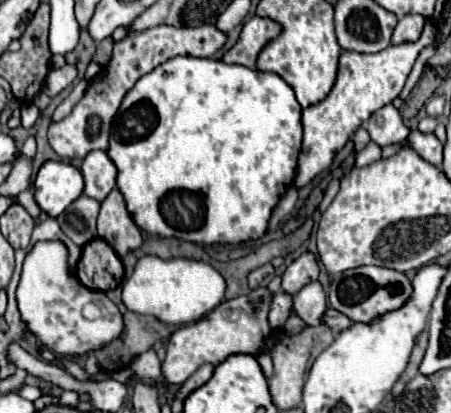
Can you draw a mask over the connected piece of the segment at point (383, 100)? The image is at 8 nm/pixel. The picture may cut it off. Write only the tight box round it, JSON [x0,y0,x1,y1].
[295,24,435,188]

